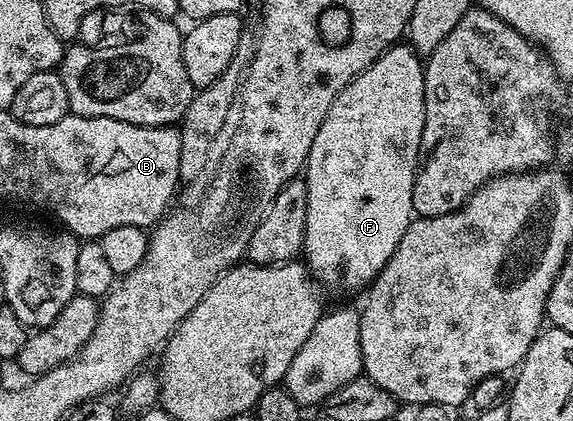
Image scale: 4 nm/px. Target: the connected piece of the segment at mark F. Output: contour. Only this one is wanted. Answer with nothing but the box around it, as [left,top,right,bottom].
[303,44,425,291]

